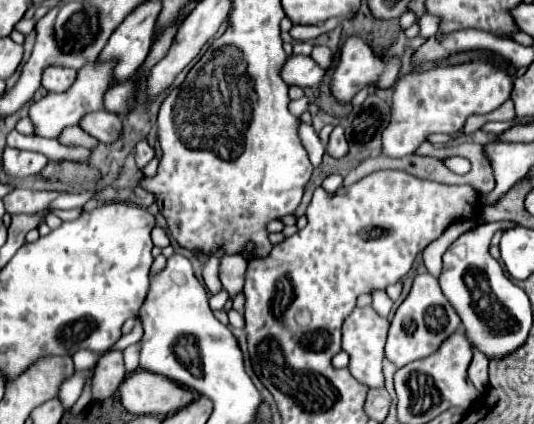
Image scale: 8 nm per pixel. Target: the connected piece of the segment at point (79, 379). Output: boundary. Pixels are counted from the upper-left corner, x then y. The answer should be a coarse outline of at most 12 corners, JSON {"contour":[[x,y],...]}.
{"contour":[[76,372],[60,388],[60,400],[72,408],[82,394],[84,372]]}

